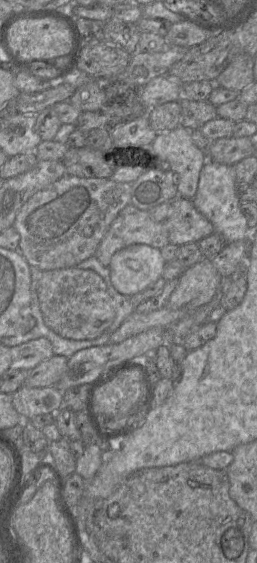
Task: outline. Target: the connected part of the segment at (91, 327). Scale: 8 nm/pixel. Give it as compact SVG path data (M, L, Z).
M75 267L43 271L38 299L45 324L62 337L90 340L99 337L115 317L114 302L103 278L92 270Z

